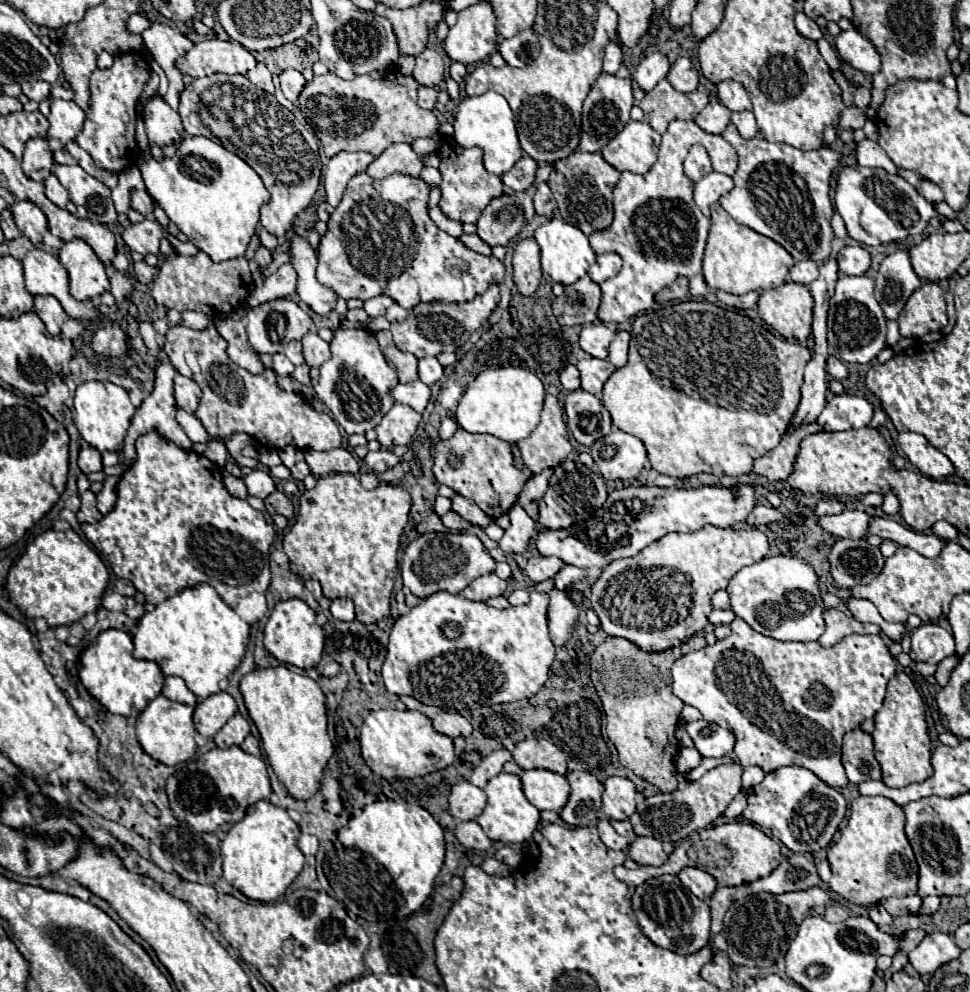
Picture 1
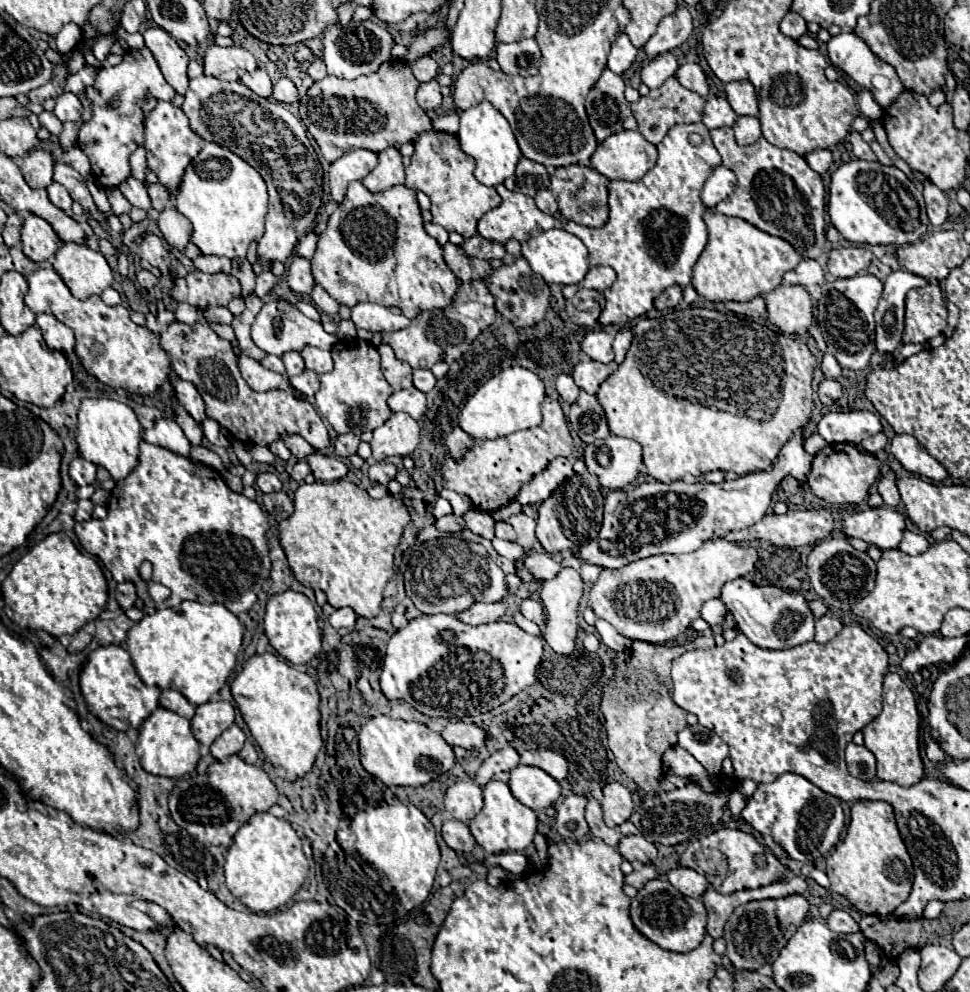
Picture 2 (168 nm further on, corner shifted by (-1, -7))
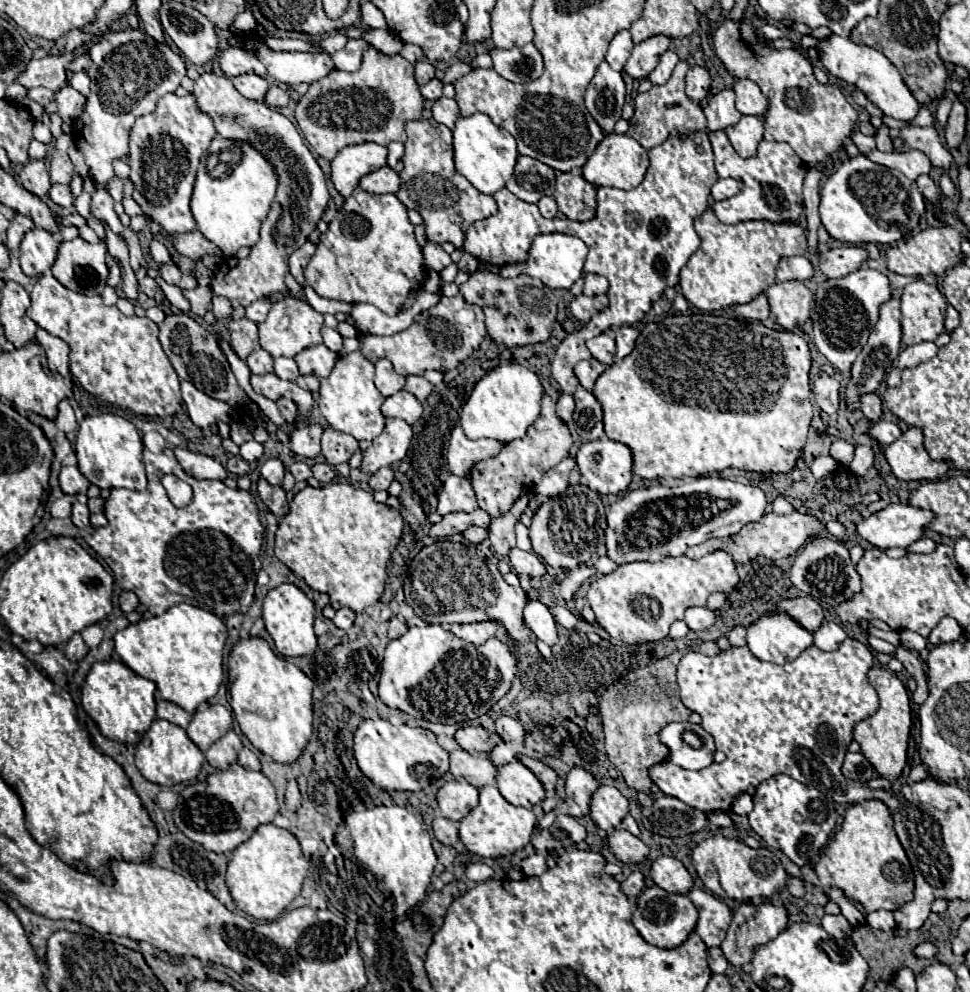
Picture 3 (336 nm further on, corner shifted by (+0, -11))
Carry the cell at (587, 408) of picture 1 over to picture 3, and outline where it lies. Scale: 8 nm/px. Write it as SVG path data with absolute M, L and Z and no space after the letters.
M582 386L574 392L576 410L574 410L574 430L584 442L604 438L604 424L602 424L602 408L600 402L594 398L592 392L584 390Z

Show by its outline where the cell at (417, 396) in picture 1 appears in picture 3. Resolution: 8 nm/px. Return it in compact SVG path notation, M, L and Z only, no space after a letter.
M400 390L394 396L386 398L382 404L382 414L388 418L402 418L408 424L414 424L420 416L422 416L422 404L418 402L418 398L414 398L414 394Z

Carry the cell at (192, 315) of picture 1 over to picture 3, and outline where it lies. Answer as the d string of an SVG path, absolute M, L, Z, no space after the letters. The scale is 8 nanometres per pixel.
M162 264L162 266L160 266L160 276L162 276L168 284L178 286L182 272L180 272L180 268L178 268L176 264Z

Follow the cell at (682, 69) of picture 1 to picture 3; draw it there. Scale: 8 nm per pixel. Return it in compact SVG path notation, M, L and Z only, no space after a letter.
M692 66L688 70L688 74L686 74L686 94L688 94L690 100L696 100L696 102L704 100L708 90L710 90L710 84L712 84L712 80L702 66Z

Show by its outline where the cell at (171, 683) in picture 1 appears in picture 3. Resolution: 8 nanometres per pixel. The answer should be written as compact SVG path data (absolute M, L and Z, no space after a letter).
M158 700L156 702L156 712L158 712L158 718L164 718L172 724L178 724L182 728L188 728L190 720L192 720L192 714L182 710L180 706L172 704L172 702L166 702L166 700Z

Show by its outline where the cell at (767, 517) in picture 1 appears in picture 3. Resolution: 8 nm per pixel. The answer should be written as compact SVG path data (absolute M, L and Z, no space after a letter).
M792 512L788 516L776 516L776 514L766 514L760 522L754 522L754 524L746 524L738 534L734 536L728 536L728 538L712 538L704 544L698 544L694 548L690 548L686 552L688 558L700 558L708 552L714 552L714 550L724 550L728 552L736 564L740 562L748 562L748 560L754 560L756 556L766 556L770 560L780 560L780 558L786 558L786 556L792 556L798 548L802 548L808 540L812 540L818 532L822 530L822 522L812 516L812 514L800 514L800 512Z

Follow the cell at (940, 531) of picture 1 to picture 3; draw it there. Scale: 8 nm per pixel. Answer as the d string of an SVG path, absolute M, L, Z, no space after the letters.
M920 538L920 540L916 540L916 542L908 548L908 552L922 552L922 554L930 554L930 552L934 552L934 548L936 548L936 542L934 542L932 538Z

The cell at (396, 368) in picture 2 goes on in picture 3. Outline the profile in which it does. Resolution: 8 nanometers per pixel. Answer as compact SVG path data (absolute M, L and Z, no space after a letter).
M378 360L376 362L376 378L374 378L374 384L376 384L376 388L384 396L392 396L398 390L402 390L404 388L404 382L406 382L406 378L394 372L394 368L390 366L390 360Z

